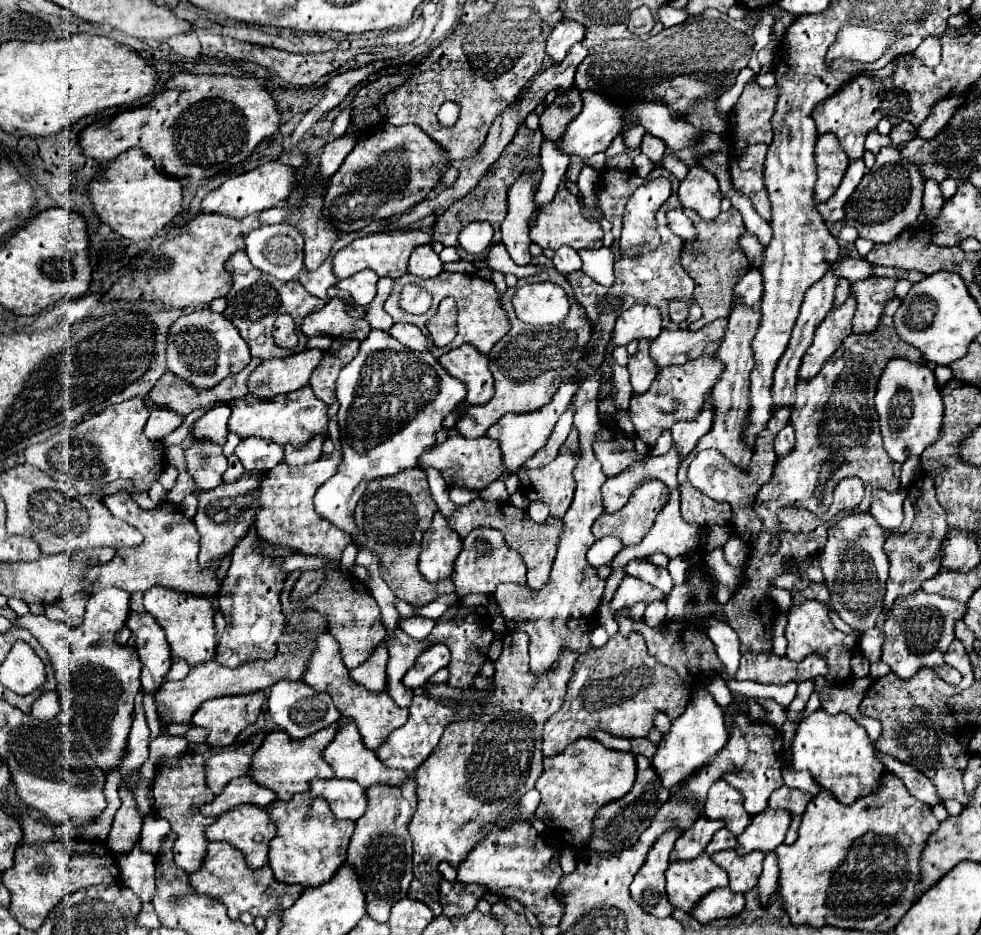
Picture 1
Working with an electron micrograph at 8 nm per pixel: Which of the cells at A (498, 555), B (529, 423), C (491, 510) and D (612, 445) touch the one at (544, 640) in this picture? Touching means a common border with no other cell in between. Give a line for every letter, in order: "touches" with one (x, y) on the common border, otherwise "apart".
A: touches (508, 581)
B: touches (576, 391)
C: touches (552, 561)
D: touches (595, 452)

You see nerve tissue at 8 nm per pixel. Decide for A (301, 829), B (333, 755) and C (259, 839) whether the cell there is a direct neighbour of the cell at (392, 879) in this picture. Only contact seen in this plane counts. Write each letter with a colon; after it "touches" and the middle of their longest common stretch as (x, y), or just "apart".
A: touches (349, 842)
B: touches (389, 784)
C: apart

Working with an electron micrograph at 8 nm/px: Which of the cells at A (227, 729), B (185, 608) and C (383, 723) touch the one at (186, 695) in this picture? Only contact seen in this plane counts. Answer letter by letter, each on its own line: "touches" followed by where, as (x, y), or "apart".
A: touches (224, 696)
B: touches (202, 663)
C: touches (308, 661)

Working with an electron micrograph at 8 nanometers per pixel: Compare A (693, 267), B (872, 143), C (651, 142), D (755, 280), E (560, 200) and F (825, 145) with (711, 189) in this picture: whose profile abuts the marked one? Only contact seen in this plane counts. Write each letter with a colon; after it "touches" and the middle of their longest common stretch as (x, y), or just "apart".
A: touches (700, 215)
B: apart
C: apart
D: apart
E: apart
F: apart

